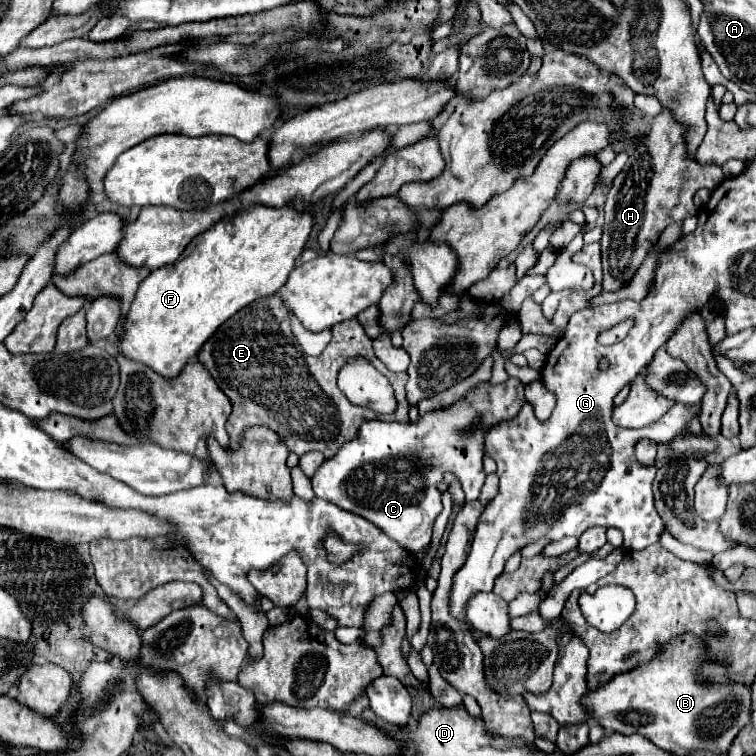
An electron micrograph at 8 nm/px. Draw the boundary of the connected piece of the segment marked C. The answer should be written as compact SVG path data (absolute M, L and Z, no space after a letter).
M509 377L501 385L491 385L489 381L477 385L457 405L451 405L449 409L443 409L439 413L427 413L419 419L419 423L401 425L401 423L365 421L359 429L359 437L355 437L351 443L345 443L335 457L327 459L319 467L319 471L311 479L313 491L319 499L331 501L341 509L361 515L373 525L379 525L379 529L383 529L387 537L397 541L399 547L407 549L407 553L421 551L423 547L429 545L433 523L441 513L441 493L437 491L437 483L443 479L443 473L451 471L457 479L461 479L466 502L477 500L485 483L485 471L481 465L483 433L489 427L497 425L499 421L515 417L515 413L519 413L523 403L525 403L523 383L519 379Z

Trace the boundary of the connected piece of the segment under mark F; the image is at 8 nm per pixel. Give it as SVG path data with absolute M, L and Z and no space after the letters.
M257 205L249 211L243 211L241 215L235 215L231 221L219 221L207 233L195 237L173 265L151 271L149 277L139 285L139 291L125 317L123 331L115 339L117 347L125 357L151 367L161 377L177 377L183 371L183 365L197 361L197 353L203 347L203 341L207 341L207 337L211 337L215 329L223 325L223 321L233 317L251 301L269 297L285 285L297 257L305 247L311 225L311 215L291 205L283 209Z

